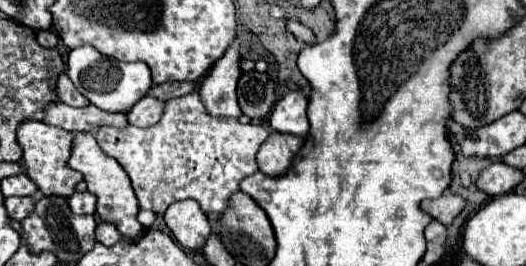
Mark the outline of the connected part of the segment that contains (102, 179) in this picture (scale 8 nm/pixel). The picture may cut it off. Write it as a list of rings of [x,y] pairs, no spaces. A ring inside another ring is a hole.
[[[89,132],[75,134],[75,144],[73,144],[73,154],[69,158],[69,166],[85,176],[87,190],[91,194],[95,194],[99,220],[111,222],[125,238],[137,240],[143,234],[143,226],[137,222],[139,206],[137,206],[137,198],[131,188],[131,180],[127,178],[127,172],[119,166],[119,162],[115,158],[109,158],[107,154],[103,154],[103,150],[99,148],[93,134],[89,134]]]

